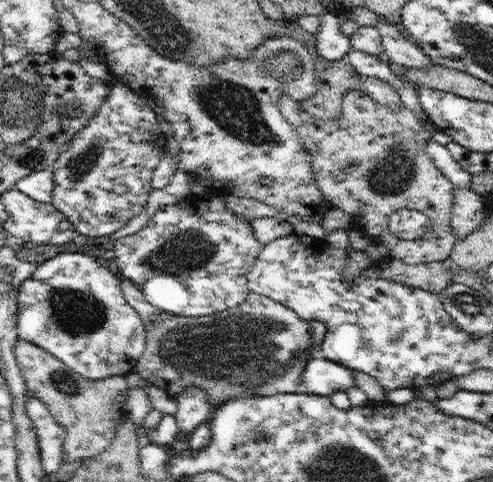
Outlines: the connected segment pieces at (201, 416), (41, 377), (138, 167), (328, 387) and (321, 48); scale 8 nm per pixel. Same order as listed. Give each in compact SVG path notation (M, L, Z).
M186 387L174 398L177 402L175 422L180 438L178 448L184 449L189 436L211 414L211 400L200 387Z
M20 338L15 344L14 356L26 379L27 394L46 404L56 422L64 427L66 438L63 443L63 461L87 461L102 454L115 440L118 426L125 415L125 402L129 393L125 376L85 379L66 367L56 356Z
M111 78L109 84L112 87L108 99L101 104L91 123L63 145L63 150L52 166L55 185L51 203L71 220L76 232L84 236L110 235L126 226L131 218L145 212L148 196L154 189L151 185L152 173L167 151L167 136L158 127L161 118L145 99L114 78Z
M313 358L306 364L302 382L308 394L329 397L355 386L352 370L326 359Z
M326 12L320 19L322 24L315 40L318 54L330 61L344 60L352 49L349 37L340 31L340 26L346 21L345 14Z

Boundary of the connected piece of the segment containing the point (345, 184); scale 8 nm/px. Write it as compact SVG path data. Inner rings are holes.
M352 88L344 94L341 115L337 119L311 119L310 114L301 108L301 103L291 96L290 90L283 89L283 92L278 100L280 112L296 127L304 148L310 153L315 183L330 207L352 214L353 225L363 228L374 241L386 244L389 256L404 264L446 262L458 241L450 226L453 184L427 155L425 146L430 136L414 112L405 106L399 110L380 106L366 91ZM400 209L422 211L433 222L422 238L406 241L391 232L388 226L389 216Z

